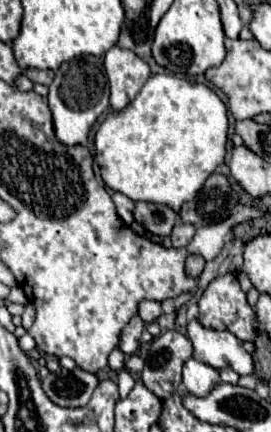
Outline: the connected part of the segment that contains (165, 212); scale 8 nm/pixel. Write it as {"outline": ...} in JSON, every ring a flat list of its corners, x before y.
{"outline":[[137,202,133,216,137,224,141,224,147,232,159,234,159,236,169,236,171,228,177,222,177,214,163,206,163,204,151,204,151,202]]}

